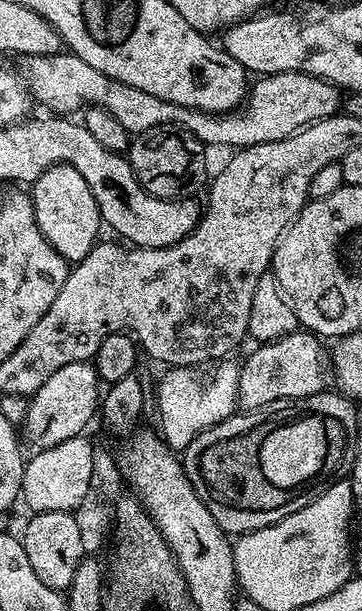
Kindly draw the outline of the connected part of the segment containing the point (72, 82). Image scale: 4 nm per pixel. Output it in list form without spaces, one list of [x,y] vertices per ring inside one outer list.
[[[72,53],[28,55],[25,56],[24,63],[26,63],[24,82],[27,91],[30,92],[30,98],[35,104],[43,103],[50,110],[47,112],[74,113],[70,111],[101,109],[111,114],[131,136],[144,133],[156,125],[169,123],[180,125],[186,127],[188,133],[195,135],[210,149],[213,147],[241,149],[268,141],[280,141],[296,133],[301,127],[307,127],[309,123],[339,114],[344,103],[339,88],[333,83],[299,71],[255,78],[249,88],[248,98],[241,107],[225,113],[215,113],[174,105],[172,101],[164,101],[164,97],[155,97],[153,93],[144,93],[144,89],[124,85],[100,73],[100,69],[92,69],[88,61]]]

